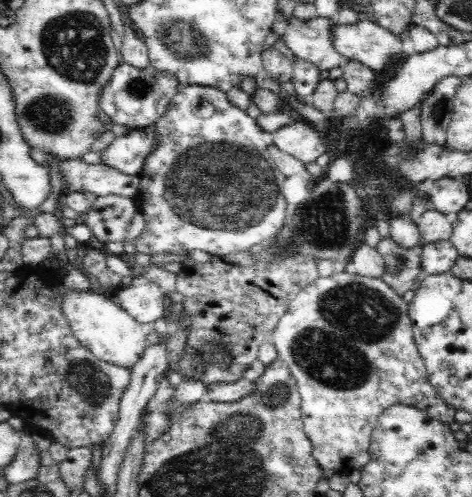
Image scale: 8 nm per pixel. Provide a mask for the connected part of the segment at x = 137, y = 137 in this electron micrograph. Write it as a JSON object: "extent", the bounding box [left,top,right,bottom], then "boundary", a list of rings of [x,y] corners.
{"extent":[100,125,156,177],"boundary":[[[150,125],[131,129],[125,135],[116,137],[100,156],[106,167],[118,170],[128,176],[140,177],[147,157],[156,150],[156,127]]]}

